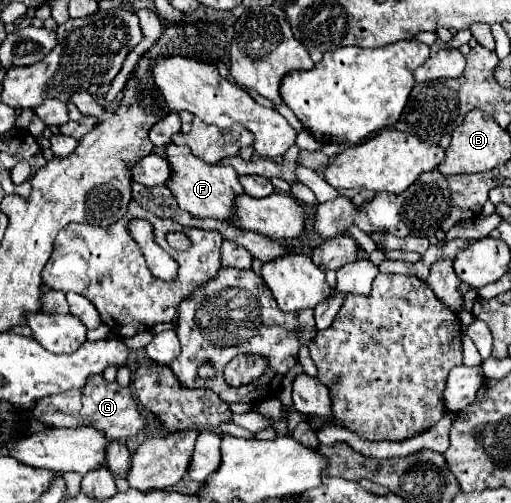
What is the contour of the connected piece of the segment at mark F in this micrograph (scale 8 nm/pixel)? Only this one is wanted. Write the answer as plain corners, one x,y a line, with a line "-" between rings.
169,144
167,146
167,160
173,164
173,180
169,180
169,188
179,204
179,208
193,218
215,218
219,222
233,220
237,212
235,198
243,194
243,186
239,182
239,176
233,166
221,166
221,164
207,164
205,160
191,154
189,148

